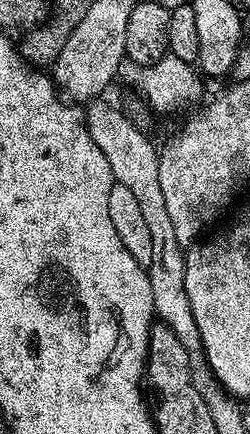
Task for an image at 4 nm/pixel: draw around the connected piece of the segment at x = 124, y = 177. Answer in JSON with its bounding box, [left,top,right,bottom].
[87,100,201,352]

